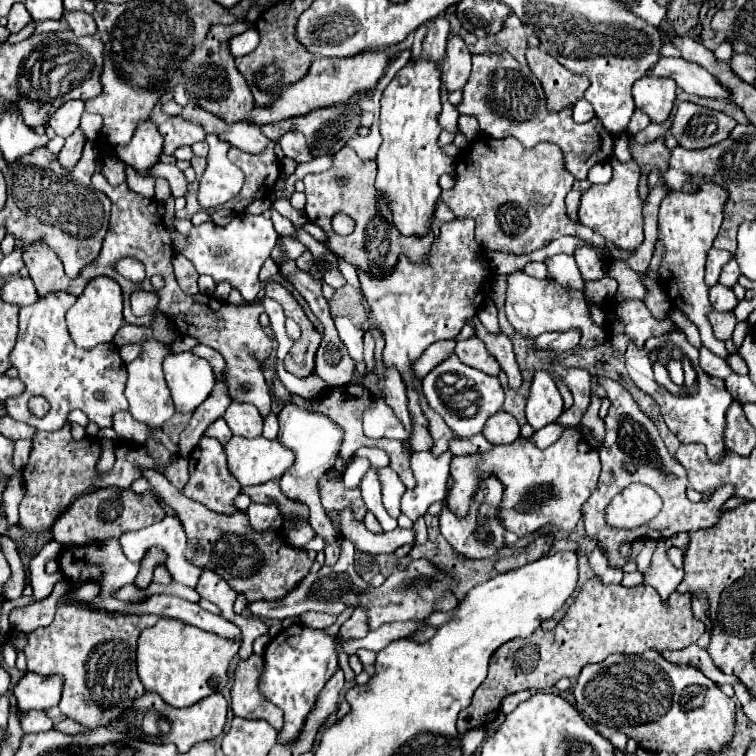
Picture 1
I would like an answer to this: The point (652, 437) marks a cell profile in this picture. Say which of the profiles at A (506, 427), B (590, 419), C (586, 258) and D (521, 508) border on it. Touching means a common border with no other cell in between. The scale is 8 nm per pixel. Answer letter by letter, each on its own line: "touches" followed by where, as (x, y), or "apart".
A: apart
B: touches (605, 434)
C: apart
D: touches (596, 486)

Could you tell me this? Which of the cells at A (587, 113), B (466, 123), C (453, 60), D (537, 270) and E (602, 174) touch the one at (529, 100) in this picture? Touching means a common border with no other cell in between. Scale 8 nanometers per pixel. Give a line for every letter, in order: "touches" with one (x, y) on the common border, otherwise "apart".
A: touches (576, 120)
B: touches (474, 118)
C: touches (470, 70)
D: apart
E: touches (595, 165)

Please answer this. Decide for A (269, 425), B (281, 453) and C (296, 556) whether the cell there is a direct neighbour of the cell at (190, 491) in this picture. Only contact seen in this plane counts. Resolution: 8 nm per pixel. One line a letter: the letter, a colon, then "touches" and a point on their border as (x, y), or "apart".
A: apart
B: touches (228, 468)
C: touches (206, 506)

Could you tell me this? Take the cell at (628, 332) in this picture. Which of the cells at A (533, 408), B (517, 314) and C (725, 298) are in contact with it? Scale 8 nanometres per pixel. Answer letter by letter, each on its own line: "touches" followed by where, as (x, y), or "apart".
A: apart
B: touches (606, 333)
C: apart

